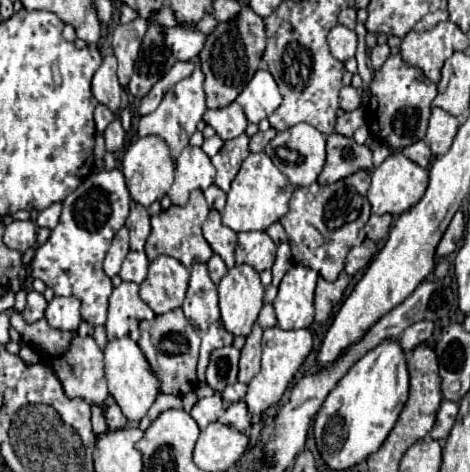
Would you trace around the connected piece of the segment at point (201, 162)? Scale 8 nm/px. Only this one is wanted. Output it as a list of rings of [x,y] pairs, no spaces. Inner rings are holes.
[[[188,145],[176,159],[176,179],[168,191],[168,197],[174,205],[186,205],[194,189],[206,189],[214,183],[216,169],[210,163],[210,157],[200,149]]]

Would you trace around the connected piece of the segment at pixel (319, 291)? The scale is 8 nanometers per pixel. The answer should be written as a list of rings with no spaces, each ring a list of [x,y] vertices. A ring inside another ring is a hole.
[[[340,273],[340,277],[336,281],[326,281],[326,279],[318,279],[316,285],[316,297],[314,297],[314,307],[316,307],[316,321],[324,323],[330,315],[332,309],[344,299],[344,291],[350,283],[350,275],[348,273]]]

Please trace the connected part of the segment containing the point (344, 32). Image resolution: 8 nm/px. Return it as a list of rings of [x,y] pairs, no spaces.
[[[336,25],[330,33],[328,33],[328,45],[332,55],[338,61],[348,61],[356,55],[356,45],[358,45],[358,37],[352,29],[344,27],[344,25]]]

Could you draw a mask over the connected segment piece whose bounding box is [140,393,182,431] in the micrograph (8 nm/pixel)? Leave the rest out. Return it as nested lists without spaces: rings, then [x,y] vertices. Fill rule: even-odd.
[[[160,393],[160,395],[156,397],[154,405],[148,409],[146,417],[140,421],[140,429],[146,431],[148,425],[150,425],[162,411],[168,411],[168,409],[180,409],[180,407],[182,407],[182,399],[180,399],[178,395],[164,395],[164,393]]]

